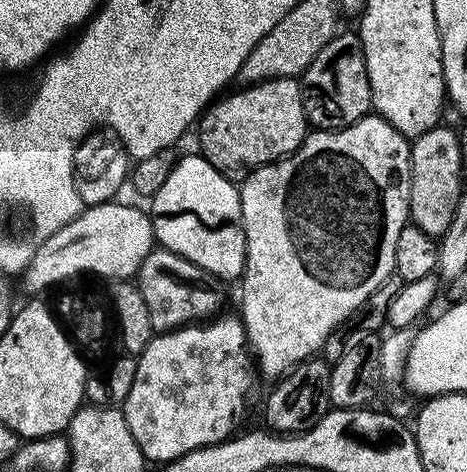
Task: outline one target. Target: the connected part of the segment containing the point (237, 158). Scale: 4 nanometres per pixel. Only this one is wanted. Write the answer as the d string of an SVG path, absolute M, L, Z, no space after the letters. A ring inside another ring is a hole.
M298 78L270 79L239 90L243 91L216 98L197 120L198 150L213 169L232 181L242 181L266 163L276 163L293 154L309 134L303 88Z

